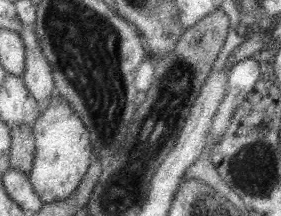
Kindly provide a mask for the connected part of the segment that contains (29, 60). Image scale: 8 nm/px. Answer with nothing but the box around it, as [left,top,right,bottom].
[20,24,54,109]

